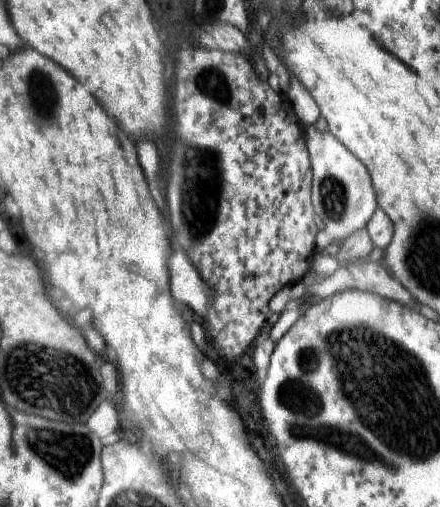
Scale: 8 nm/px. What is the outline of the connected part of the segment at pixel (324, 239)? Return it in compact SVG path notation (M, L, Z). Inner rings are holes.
M314 124L307 126L307 140L311 140L311 168L314 168L313 200L323 230L319 231L319 250L329 244L342 244L351 234L363 230L378 208L378 196L365 164L343 146L332 132L320 131Z

